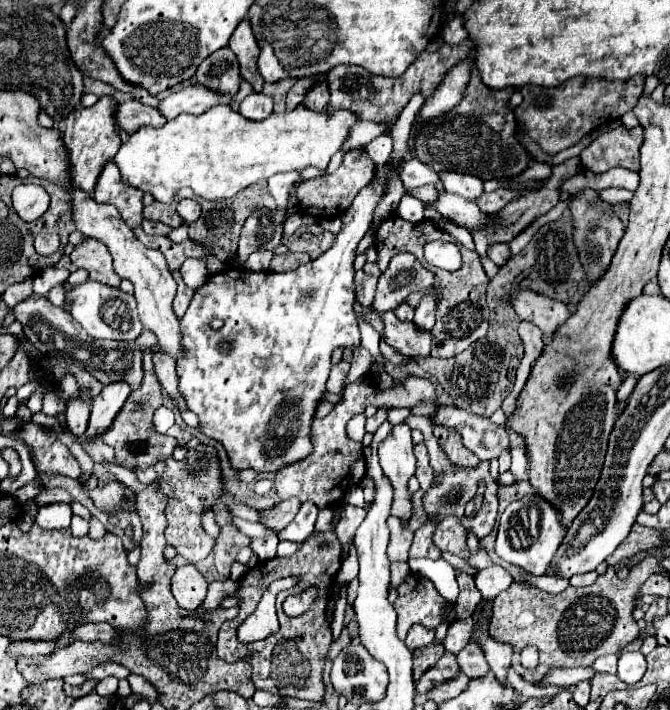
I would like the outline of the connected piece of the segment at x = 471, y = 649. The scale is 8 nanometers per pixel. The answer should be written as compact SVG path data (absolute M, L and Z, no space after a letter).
M469 642L459 654L457 654L457 664L459 668L469 676L469 678L477 678L489 672L487 660L483 656L483 648L477 642Z

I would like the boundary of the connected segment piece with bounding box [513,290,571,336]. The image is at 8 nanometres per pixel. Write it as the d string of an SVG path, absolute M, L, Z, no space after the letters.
M521 290L515 294L513 306L521 320L535 324L539 330L543 330L545 336L553 336L555 330L571 316L567 304L553 302L551 298L543 298L531 290Z

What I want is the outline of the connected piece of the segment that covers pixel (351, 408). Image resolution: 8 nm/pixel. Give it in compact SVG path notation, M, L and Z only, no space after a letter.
M363 374L357 382L349 384L345 388L345 396L341 402L333 406L333 410L323 420L313 420L311 426L311 444L313 452L305 456L303 460L297 460L293 464L287 464L275 474L275 492L279 498L283 496L297 496L299 500L311 500L319 508L335 506L339 500L343 500L345 492L355 486L365 476L365 460L363 460L363 448L359 442L353 442L347 436L347 422L365 412L367 406L381 406L381 404L405 404L407 408L413 408L421 402L433 402L441 406L437 386L429 378L411 376L411 388L377 388L371 374Z

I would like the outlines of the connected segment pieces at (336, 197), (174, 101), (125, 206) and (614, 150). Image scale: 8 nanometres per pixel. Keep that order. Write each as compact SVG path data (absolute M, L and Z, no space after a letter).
M351 150L347 152L347 156L343 158L343 164L337 168L337 172L333 172L331 176L323 176L323 178L313 178L313 180L305 180L297 186L295 194L297 194L297 204L301 210L319 216L319 218L329 218L329 216L341 216L353 202L355 194L359 192L359 188L363 184L367 184L369 180L375 178L375 164L373 160L367 156L365 150Z
M191 84L183 90L167 96L165 100L161 100L157 110L161 114L165 114L165 118L173 120L183 112L191 114L191 116L201 116L211 106L221 104L221 102L223 102L223 94L219 94L219 90L211 90L201 84Z
M109 160L103 166L99 180L95 184L93 198L97 202L117 206L121 210L121 216L125 218L127 226L131 226L131 228L141 226L141 222L143 222L143 202L141 202L143 192L139 192L137 188L123 182L123 176L119 174L119 168L115 166L113 160Z
M613 128L599 134L583 152L581 164L585 170L595 174L607 172L609 168L623 166L627 170L639 170L639 148L643 144L643 128Z

